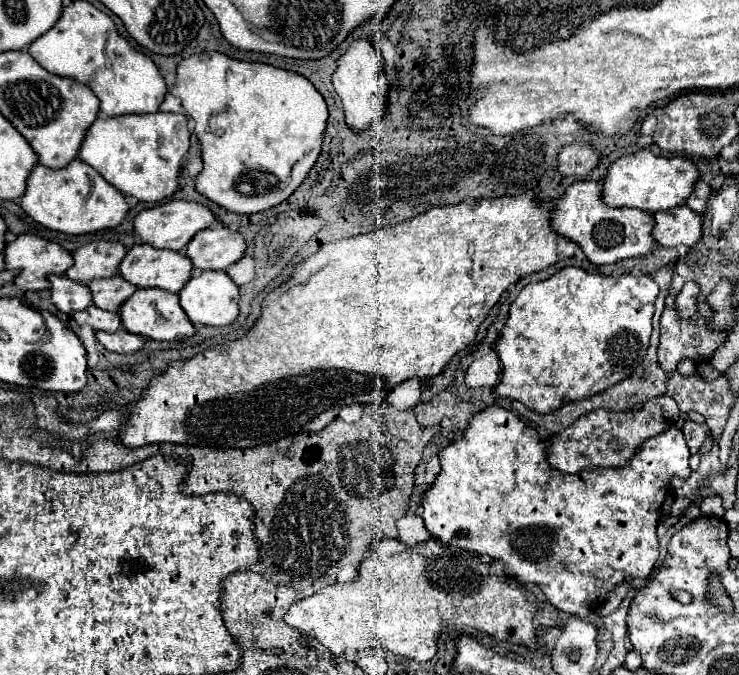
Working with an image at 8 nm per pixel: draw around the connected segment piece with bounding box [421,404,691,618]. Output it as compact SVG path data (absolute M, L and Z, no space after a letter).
M489 406L483 412L471 416L469 420L469 428L465 430L463 438L451 442L447 448L443 448L439 452L441 458L441 472L437 476L437 480L433 482L433 486L425 492L423 498L423 520L427 530L443 544L451 544L451 546L459 546L467 552L473 554L489 554L495 560L501 560L507 568L507 574L517 578L523 584L537 584L543 594L547 596L547 600L557 608L563 610L567 614L579 616L579 618L587 618L607 596L609 590L613 590L617 584L621 584L625 578L649 578L649 574L653 572L653 566L659 560L659 540L655 534L659 516L661 516L661 506L667 498L669 492L669 482L675 476L675 470L691 470L689 468L689 448L685 444L685 438L681 434L679 428L669 428L667 432L663 432L661 436L655 436L651 440L647 440L643 444L643 448L635 454L635 458L625 466L625 468L593 468L593 470L583 470L581 474L563 474L555 468L551 468L547 464L547 454L549 454L549 444L537 434L537 430L533 430L531 426L527 426L525 422L521 422L513 412L505 410L503 406Z

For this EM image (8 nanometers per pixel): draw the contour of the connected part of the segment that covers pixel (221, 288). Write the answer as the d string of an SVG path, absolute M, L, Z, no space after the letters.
M217 270L201 272L201 276L195 276L185 284L179 298L181 298L181 308L187 312L193 324L229 326L239 316L239 288L227 276L227 272L217 272Z

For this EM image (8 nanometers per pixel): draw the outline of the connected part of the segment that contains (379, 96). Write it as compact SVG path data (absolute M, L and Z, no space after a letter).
M355 40L349 50L339 58L337 70L333 74L333 86L343 100L345 108L345 122L353 132L365 132L373 122L383 118L387 108L387 94L389 94L389 82L385 76L385 68L381 62L379 50L369 40Z

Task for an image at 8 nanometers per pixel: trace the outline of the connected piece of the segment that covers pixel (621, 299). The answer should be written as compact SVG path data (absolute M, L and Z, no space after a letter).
M567 266L543 282L527 284L511 304L509 318L495 342L503 366L503 378L493 392L499 398L519 400L539 414L549 414L567 402L595 396L625 380L643 362L649 348L657 294L659 286L651 276L623 274L613 278L589 274L577 266Z

